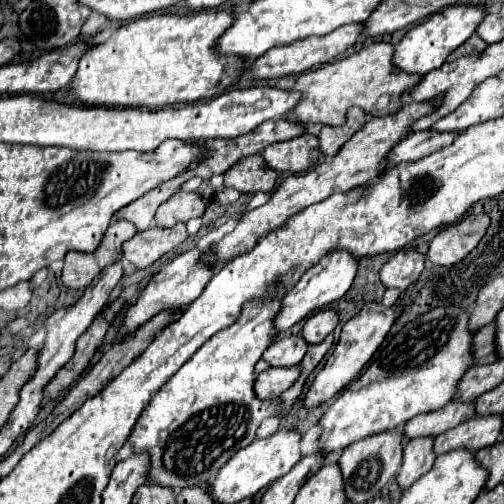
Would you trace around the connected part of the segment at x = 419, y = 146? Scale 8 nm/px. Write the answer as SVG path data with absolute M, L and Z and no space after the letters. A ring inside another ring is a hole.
M434 130L408 134L388 152L386 168L392 168L394 164L406 160L418 160L422 156L430 156L430 152L436 152L438 148L444 148L450 142L454 142L454 136L456 132L434 132Z

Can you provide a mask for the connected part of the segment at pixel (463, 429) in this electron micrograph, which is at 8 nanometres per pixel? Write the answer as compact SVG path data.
M474 416L456 428L440 434L434 442L434 452L440 456L444 452L450 452L454 448L468 448L472 452L478 452L484 446L492 446L500 438L502 430L502 416Z

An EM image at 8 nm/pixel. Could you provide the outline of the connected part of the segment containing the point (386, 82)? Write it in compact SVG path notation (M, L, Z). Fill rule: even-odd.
M376 42L364 46L362 50L350 54L348 58L324 64L312 72L304 72L298 76L296 84L290 90L302 92L302 100L298 108L294 108L294 120L302 120L302 124L320 122L328 126L344 124L346 110L352 106L362 108L364 112L374 112L376 116L386 116L402 108L402 94L414 84L420 82L420 76L410 76L392 66L394 46L388 42Z

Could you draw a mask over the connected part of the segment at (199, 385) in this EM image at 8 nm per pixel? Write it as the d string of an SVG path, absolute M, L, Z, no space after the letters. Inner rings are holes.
M286 292L274 304L246 304L238 324L210 338L144 408L130 440L134 452L150 454L150 480L174 490L210 482L234 452L256 438L262 420L281 410L279 398L268 402L256 396L254 366L276 334L274 320L284 296Z

